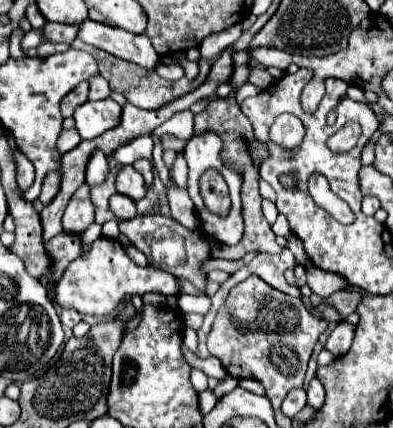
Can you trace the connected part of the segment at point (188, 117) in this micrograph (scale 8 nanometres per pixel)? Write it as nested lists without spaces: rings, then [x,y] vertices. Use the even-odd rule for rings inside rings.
[[[177,111],[171,119],[167,119],[163,125],[159,125],[153,130],[151,135],[162,136],[163,133],[171,133],[183,141],[189,141],[193,137],[193,113],[187,111]]]

